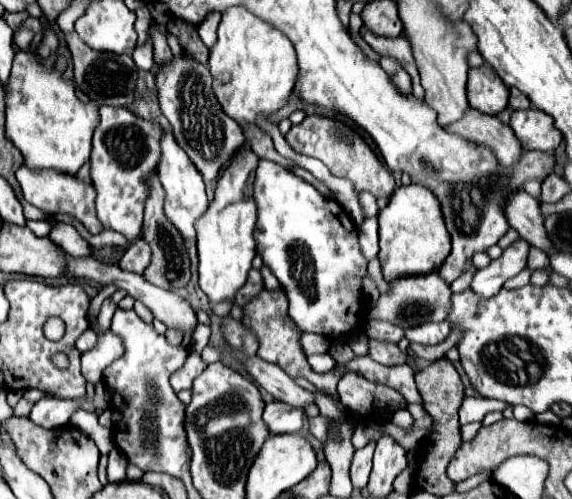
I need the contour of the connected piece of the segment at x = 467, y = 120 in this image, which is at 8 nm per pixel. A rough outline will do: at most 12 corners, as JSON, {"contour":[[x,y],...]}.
{"contour":[[468,109],[444,129],[490,147],[498,163],[512,167],[520,141],[496,115]]}

